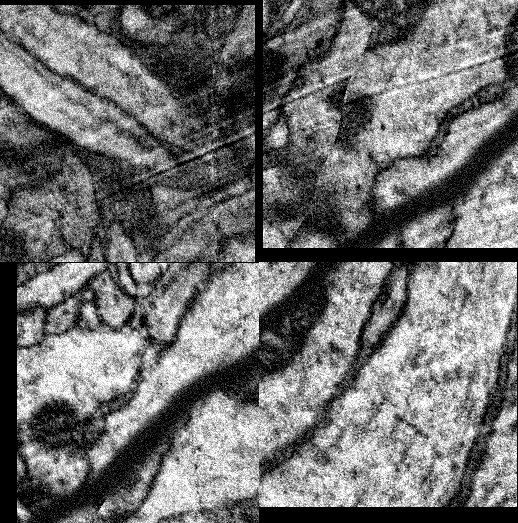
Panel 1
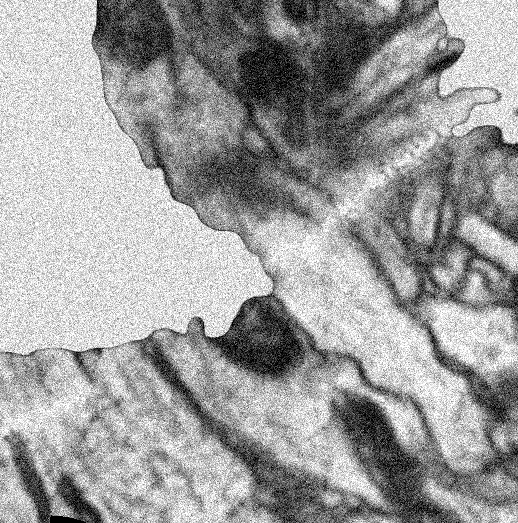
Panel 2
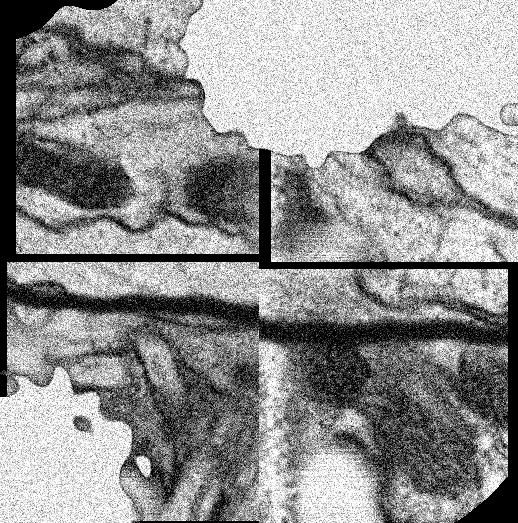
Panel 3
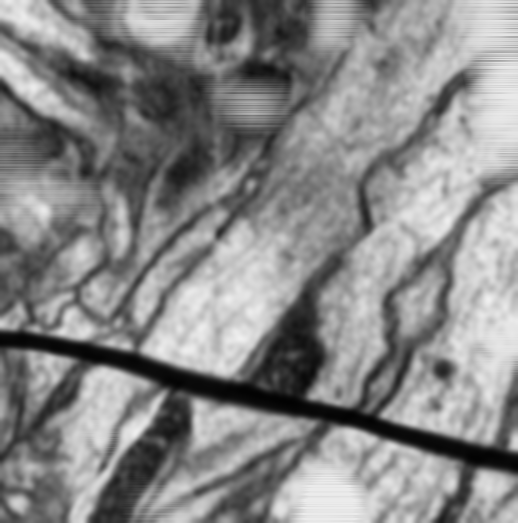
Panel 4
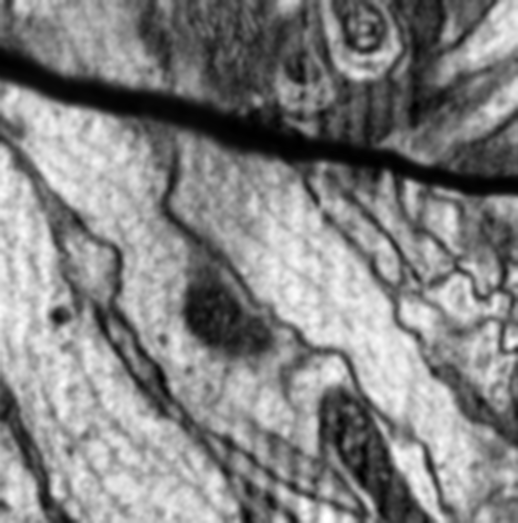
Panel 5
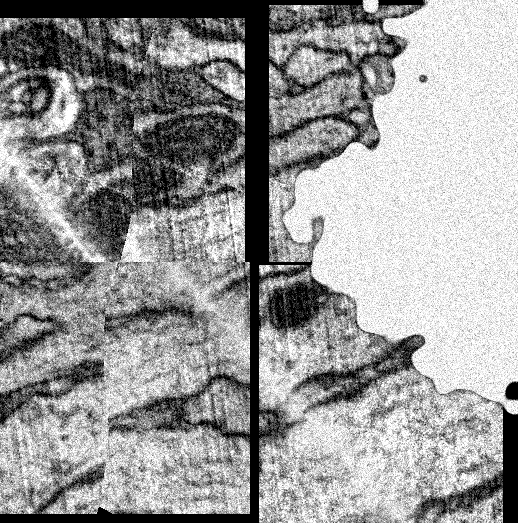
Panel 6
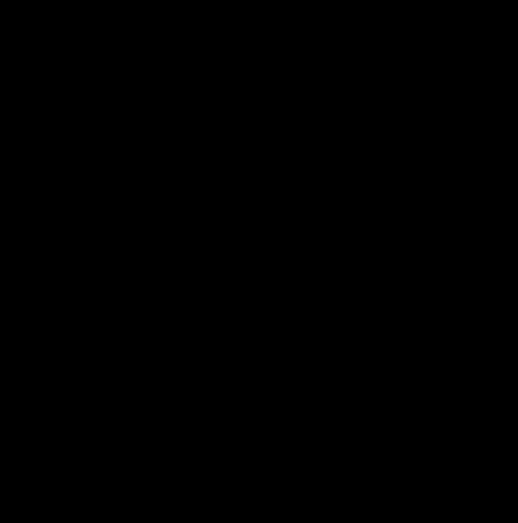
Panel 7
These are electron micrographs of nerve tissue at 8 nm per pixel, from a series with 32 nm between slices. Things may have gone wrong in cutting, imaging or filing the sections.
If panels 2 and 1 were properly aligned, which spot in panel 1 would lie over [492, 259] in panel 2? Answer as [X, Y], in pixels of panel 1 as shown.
[72, 289]

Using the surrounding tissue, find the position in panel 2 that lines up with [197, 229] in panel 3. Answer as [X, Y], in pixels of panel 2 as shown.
[302, 323]

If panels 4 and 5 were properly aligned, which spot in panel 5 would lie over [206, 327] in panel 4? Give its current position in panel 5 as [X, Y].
[330, 284]

